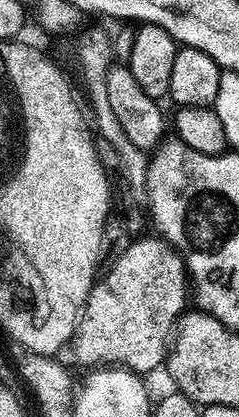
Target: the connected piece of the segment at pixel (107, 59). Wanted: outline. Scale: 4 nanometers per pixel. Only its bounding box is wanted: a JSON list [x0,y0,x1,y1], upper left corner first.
[78,27,150,202]

